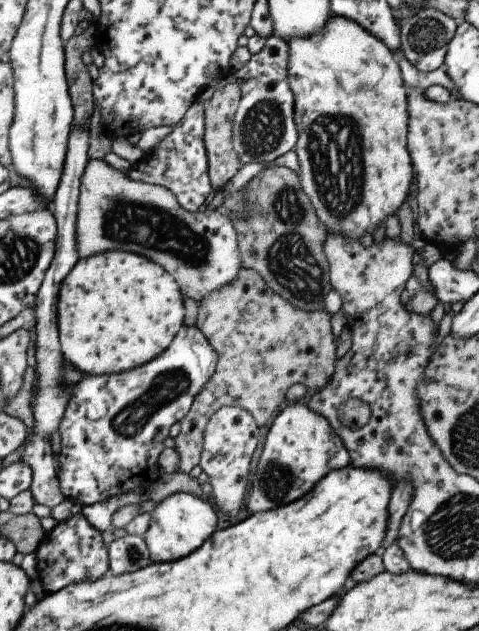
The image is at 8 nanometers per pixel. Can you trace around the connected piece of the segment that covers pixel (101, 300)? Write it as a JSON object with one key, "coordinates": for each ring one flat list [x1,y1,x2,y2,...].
{"coordinates":[[122,250,76,262,58,294,58,330,63,357,82,374,120,373,154,360,184,325,183,292,162,266]]}

